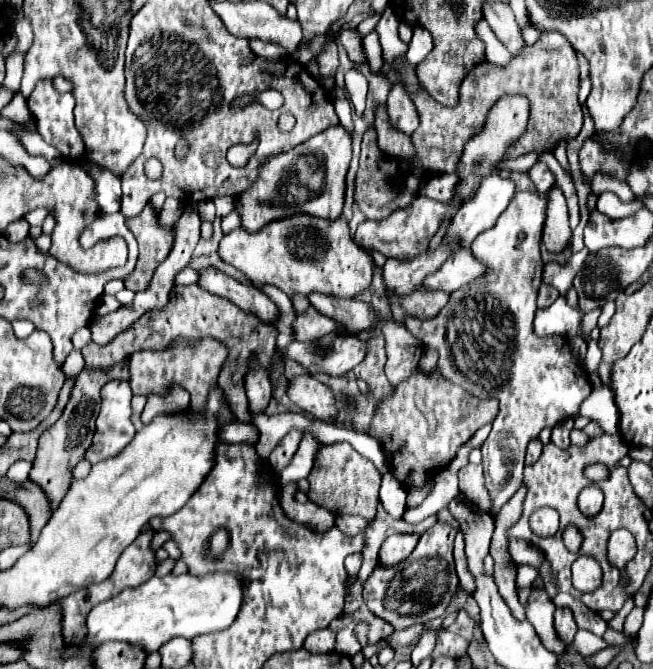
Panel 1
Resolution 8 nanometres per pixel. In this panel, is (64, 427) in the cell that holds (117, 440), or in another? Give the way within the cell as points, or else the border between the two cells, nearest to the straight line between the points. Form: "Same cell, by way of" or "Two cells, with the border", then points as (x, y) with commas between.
Two cells, with the border (85, 458), (86, 451), (91, 447), (94, 431), (96, 430), (96, 419), (101, 405), (100, 391), (111, 380), (129, 381)

